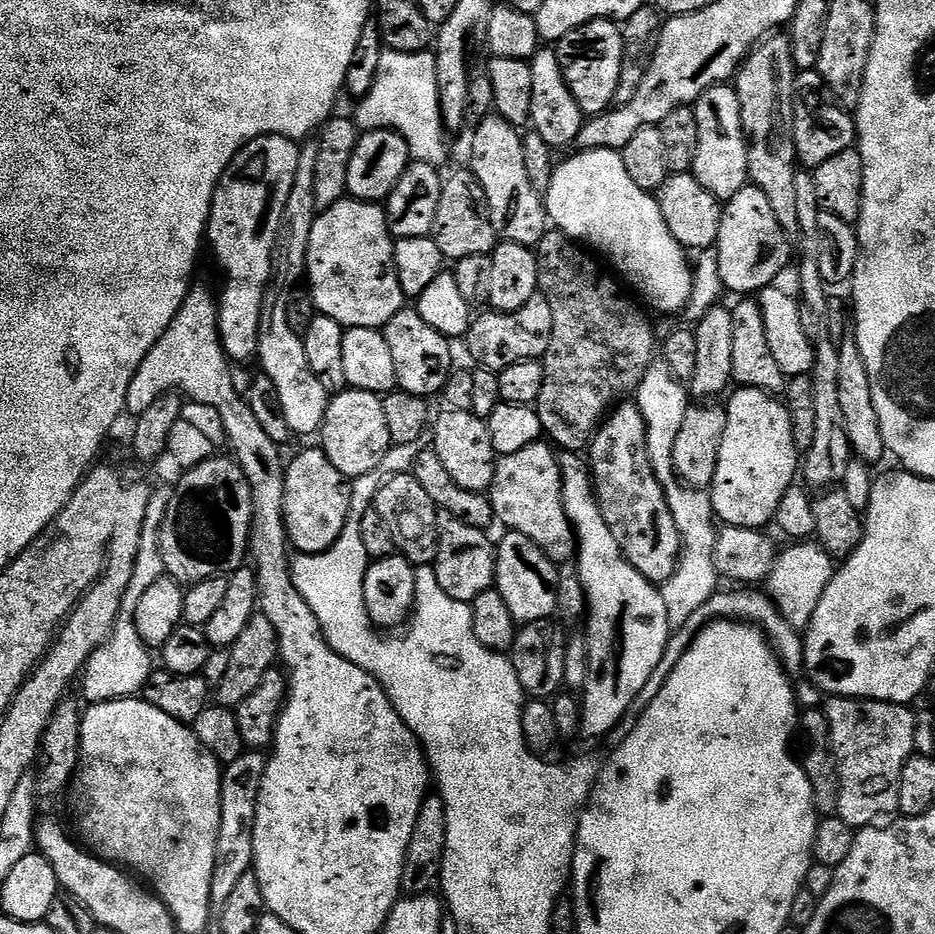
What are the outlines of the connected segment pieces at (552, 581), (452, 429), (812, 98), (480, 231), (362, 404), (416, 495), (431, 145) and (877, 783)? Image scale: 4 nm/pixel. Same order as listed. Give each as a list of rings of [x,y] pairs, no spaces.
[[[505,531],[504,537],[501,538],[500,544],[495,545],[496,550],[496,582],[495,591],[500,592],[502,602],[506,604],[506,610],[516,620],[517,625],[537,624],[539,620],[548,620],[555,613],[555,592],[556,583],[558,582],[557,565],[553,564],[552,559],[539,548],[526,534]]]
[[[444,410],[441,413],[437,420],[435,417],[430,428],[430,440],[432,436],[431,451],[438,454],[442,466],[446,466],[446,474],[450,474],[450,478],[454,478],[454,482],[458,482],[458,486],[462,486],[462,490],[470,490],[481,494],[487,493],[492,487],[492,475],[498,459],[494,450],[494,442],[490,442],[490,430],[487,423],[481,417],[475,416],[472,411],[450,412]]]
[[[797,71],[792,87],[792,109],[794,110],[796,158],[803,167],[804,164],[808,167],[805,169],[814,170],[822,166],[822,162],[834,158],[834,154],[842,154],[857,143],[853,113],[833,101],[819,72]]]
[[[470,170],[456,172],[444,180],[442,198],[438,198],[438,218],[434,218],[432,236],[445,261],[455,262],[471,256],[486,256],[498,243],[498,237],[490,222],[486,194],[478,178]]]
[[[357,388],[335,393],[328,401],[318,440],[334,470],[338,470],[345,478],[370,474],[370,470],[374,470],[374,466],[378,466],[378,462],[386,458],[388,449],[393,445],[390,430],[386,430],[383,399],[375,392]]]
[[[401,474],[390,478],[390,482],[378,490],[374,510],[378,518],[382,518],[386,530],[390,530],[390,538],[399,555],[405,556],[414,566],[435,565],[441,517],[436,503],[426,494],[426,490],[422,490],[422,484],[415,475]]]
[[[385,50],[378,62],[378,76],[374,78],[372,88],[357,104],[360,104],[354,115],[357,129],[372,132],[376,128],[390,128],[406,142],[408,155],[413,161],[437,166],[447,162],[449,137],[440,117],[436,58],[431,51]]]
[[[832,698],[827,702],[828,708],[825,707],[823,713],[828,725],[828,746],[834,761],[834,776],[838,781],[835,815],[853,830],[870,828],[885,818],[895,817],[900,810],[898,782],[902,766],[906,766],[908,759],[917,751],[916,716],[911,712],[913,709],[903,704],[855,698]]]

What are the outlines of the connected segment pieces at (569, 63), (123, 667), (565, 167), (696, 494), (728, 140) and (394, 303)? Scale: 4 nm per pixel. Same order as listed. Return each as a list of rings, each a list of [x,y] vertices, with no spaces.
[[[591,20],[555,41],[554,47],[562,74],[566,78],[566,86],[570,94],[574,94],[585,117],[591,118],[609,111],[618,90],[618,74],[622,74],[624,33],[621,25],[611,20]]]
[[[159,539],[140,540],[134,572],[120,602],[120,613],[114,622],[112,632],[100,648],[94,650],[94,654],[84,665],[82,684],[84,680],[84,696],[88,704],[101,704],[107,700],[127,700],[143,693],[144,684],[154,671],[154,665],[152,665],[154,656],[144,645],[142,638],[138,638],[138,626],[134,622],[134,614],[138,610],[138,598],[142,598],[142,594],[146,594],[146,589],[154,586],[154,582],[158,582],[158,578],[162,575],[165,575],[165,571]]]
[[[589,148],[575,154],[577,156],[555,165],[546,193],[549,221],[569,240],[579,242],[589,249],[597,248],[602,255],[609,256],[613,266],[624,275],[623,283],[628,283],[649,309],[652,307],[656,312],[676,312],[684,307],[687,309],[692,296],[694,268],[689,253],[677,242],[674,234],[670,234],[670,226],[666,226],[662,218],[659,199],[653,193],[634,186],[634,178],[626,174],[626,162],[617,149]]]
[[[704,490],[684,492],[678,493],[676,500],[674,496],[674,503],[671,505],[672,517],[680,533],[682,545],[680,563],[677,564],[672,577],[662,584],[664,606],[669,625],[673,629],[683,626],[688,617],[718,591],[718,577],[713,560],[718,521],[712,511],[712,497]]]
[[[732,86],[707,88],[694,107],[698,118],[698,154],[692,163],[691,173],[717,200],[727,202],[749,183],[748,141],[744,138],[738,94]]]
[[[345,198],[317,215],[306,254],[307,291],[319,315],[332,318],[345,330],[383,329],[406,306],[394,266],[394,238],[388,232],[388,213],[379,203]]]

